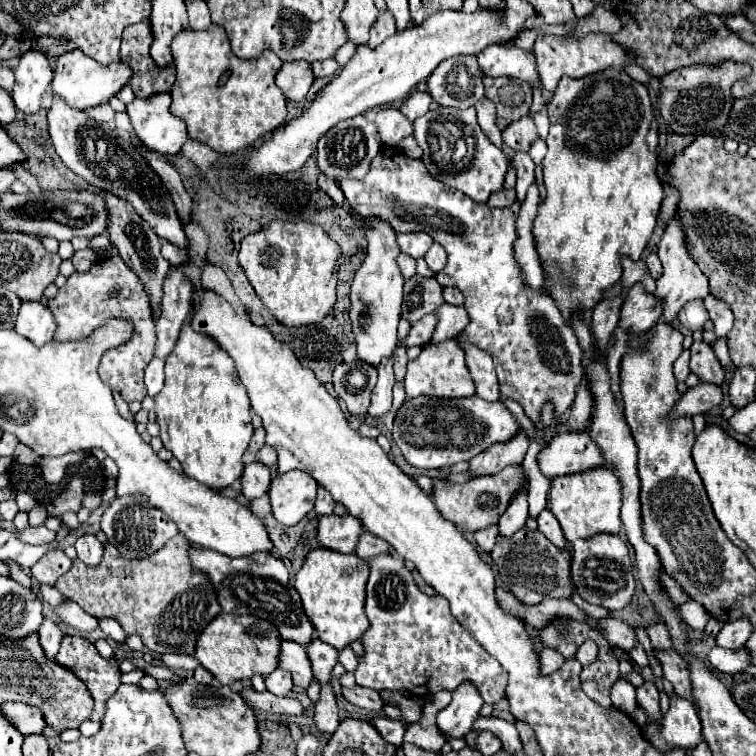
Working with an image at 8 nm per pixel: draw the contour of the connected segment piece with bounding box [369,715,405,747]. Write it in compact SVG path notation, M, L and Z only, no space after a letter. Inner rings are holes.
M377 715L377 717L373 717L369 723L383 735L383 739L387 739L387 743L397 745L397 747L403 743L405 725L403 725L401 721L395 721L395 719L387 719L387 717Z

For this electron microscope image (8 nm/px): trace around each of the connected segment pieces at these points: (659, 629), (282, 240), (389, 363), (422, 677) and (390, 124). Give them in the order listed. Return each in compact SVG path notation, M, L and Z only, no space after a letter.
M651 625L647 629L647 635L649 635L655 651L673 651L671 637L669 637L669 631L667 631L665 625Z
M271 221L241 241L239 265L265 307L287 327L319 323L335 305L341 247L315 223Z
M393 357L383 359L383 367L379 367L379 381L371 393L369 417L383 417L391 409L391 389L393 389Z
M383 553L367 559L369 563L369 581L367 581L367 603L365 613L369 617L369 631L363 635L361 643L365 647L365 655L359 657L359 667L355 671L357 685L383 691L401 691L405 689L412 696L424 698L438 691L455 691L461 683L469 681L477 687L479 695L485 703L495 705L507 687L507 671L475 641L475 637L451 615L449 601L443 597L429 597L415 585L411 571L405 567L401 559L393 553Z
M381 109L377 111L375 125L383 143L397 145L401 139L413 133L413 123L399 109Z

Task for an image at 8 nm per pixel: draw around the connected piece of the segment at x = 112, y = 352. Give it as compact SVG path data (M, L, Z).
M99 259L89 271L73 273L67 283L59 289L57 297L49 301L49 309L55 317L57 331L55 341L77 341L85 339L93 333L93 329L101 327L107 319L129 319L133 323L133 335L127 343L109 349L103 353L103 361L99 363L99 377L105 385L117 387L121 397L129 401L143 401L147 395L143 383L143 371L153 359L155 349L155 327L151 319L151 309L147 303L147 293L135 273L123 263L123 259Z

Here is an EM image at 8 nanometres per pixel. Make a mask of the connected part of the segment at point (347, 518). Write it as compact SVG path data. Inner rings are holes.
M323 515L317 525L319 545L337 553L353 553L363 527L353 515Z

